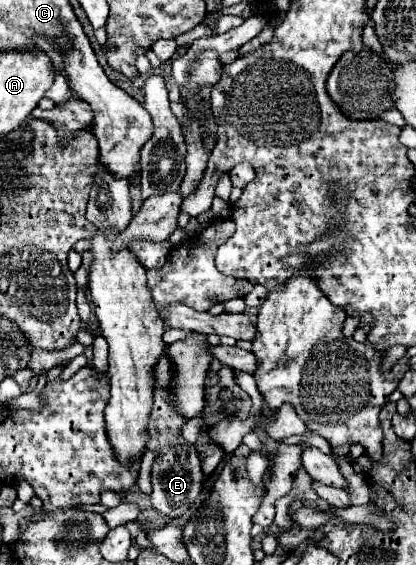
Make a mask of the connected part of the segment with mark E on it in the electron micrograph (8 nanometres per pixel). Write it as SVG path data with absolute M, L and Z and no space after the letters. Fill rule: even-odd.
M162 355L154 373L156 373L156 387L154 387L154 409L152 409L150 427L148 427L148 433L150 433L148 449L158 451L158 457L152 465L150 501L152 501L152 509L156 509L160 515L168 519L178 519L186 515L186 511L202 491L200 457L196 453L196 447L180 437L184 419L180 419L180 415L176 415L176 411L172 411L168 403L168 383L172 381L172 375L174 375L170 359Z

